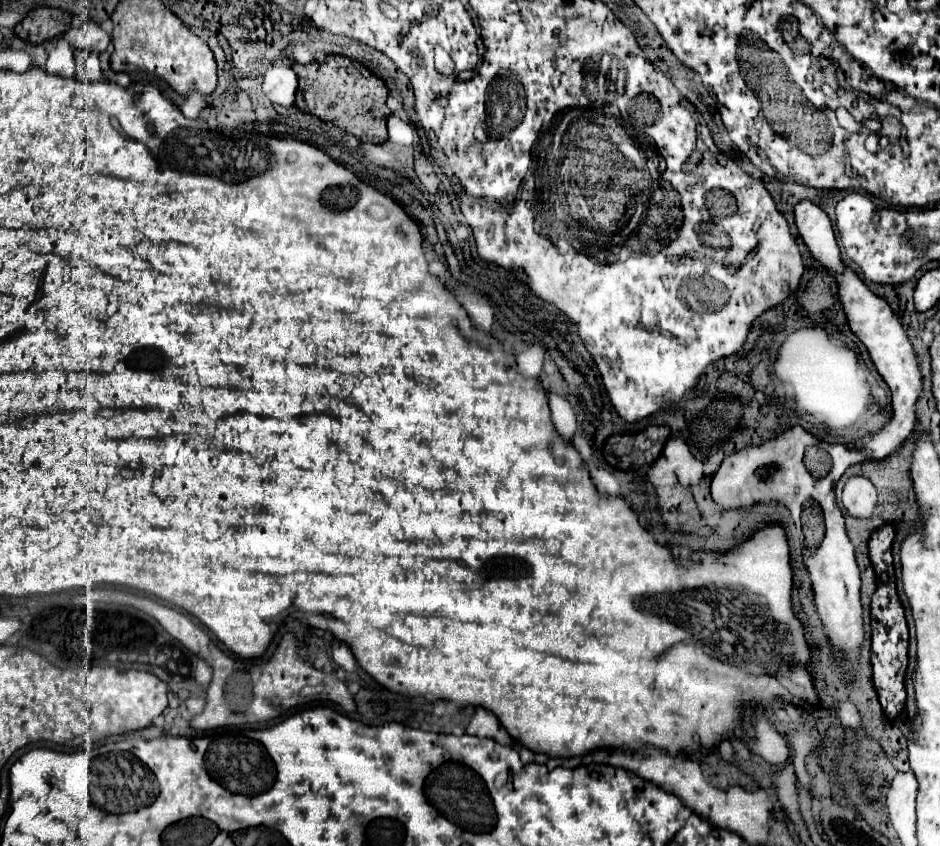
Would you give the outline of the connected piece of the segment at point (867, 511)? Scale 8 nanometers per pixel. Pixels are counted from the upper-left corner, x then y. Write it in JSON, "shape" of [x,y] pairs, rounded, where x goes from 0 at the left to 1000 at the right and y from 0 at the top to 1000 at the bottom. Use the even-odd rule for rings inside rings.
{"shape":[[[907,563],[897,577],[897,598],[910,612],[924,612],[931,600],[931,574],[924,565]]]}

